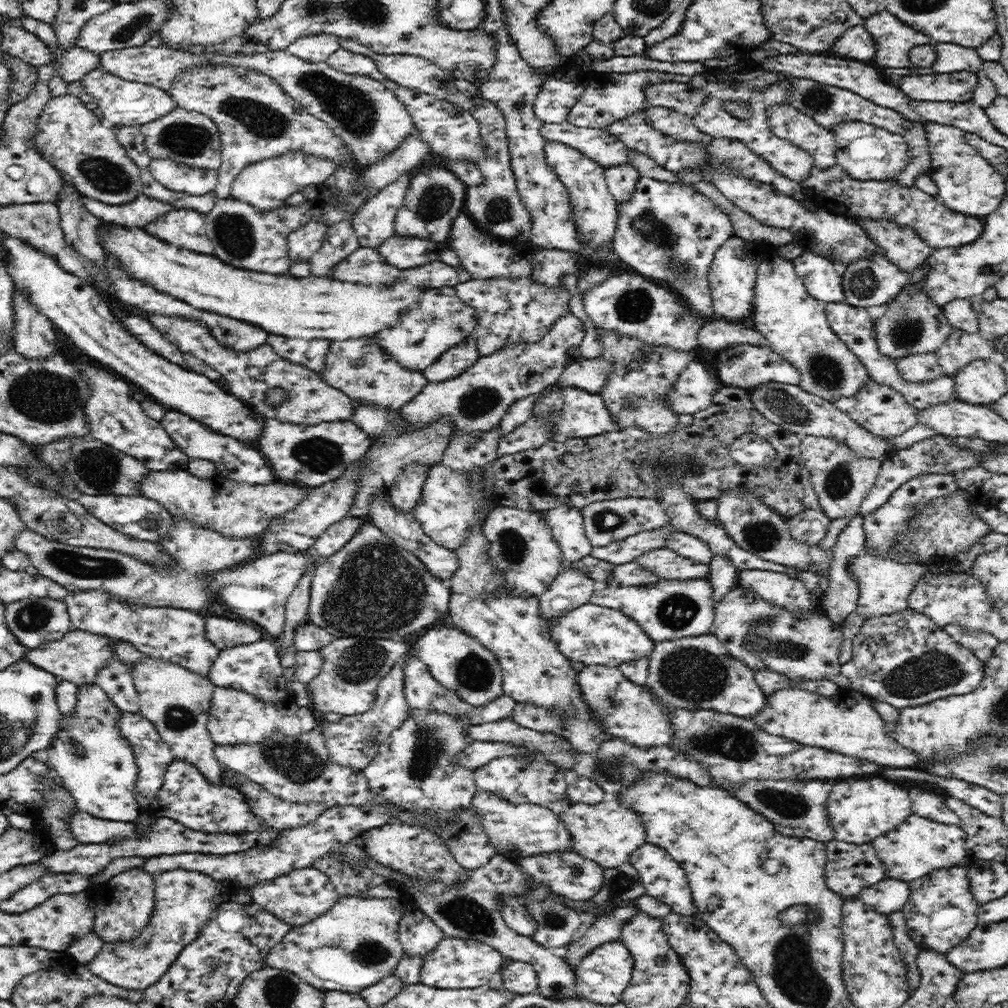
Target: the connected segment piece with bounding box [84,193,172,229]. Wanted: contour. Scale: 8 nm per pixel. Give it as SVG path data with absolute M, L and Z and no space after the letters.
M144 193L132 200L131 203L109 205L85 197L84 203L92 213L106 223L116 223L120 227L142 229L146 220L154 220L172 206L160 200L152 200Z

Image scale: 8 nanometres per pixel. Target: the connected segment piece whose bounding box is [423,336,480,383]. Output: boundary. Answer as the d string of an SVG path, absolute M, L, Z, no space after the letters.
M470 336L466 342L462 342L442 354L434 364L423 372L429 383L442 383L463 376L478 363L479 359L476 338Z

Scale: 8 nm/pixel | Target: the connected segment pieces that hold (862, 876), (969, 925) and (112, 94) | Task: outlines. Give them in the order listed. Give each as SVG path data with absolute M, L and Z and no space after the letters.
M833 839L825 844L828 849L825 867L827 883L833 892L840 894L843 898L858 897L862 888L868 888L867 886L886 878L882 861L876 857L870 844L838 843Z
M959 865L952 869L942 869L933 871L927 876L922 876L908 882L908 900L903 906L903 912L907 922L908 933L912 937L916 946L921 949L930 949L941 953L947 953L951 948L958 946L977 925L977 916L975 912L978 910L978 903L972 897L969 889L969 882L966 877L966 866Z
M101 68L92 70L84 79L86 79L86 91L96 99L99 114L103 116L106 123L111 123L112 126L127 124L142 127L168 116L170 112L174 112L179 107L168 90L150 83L124 80L102 72Z

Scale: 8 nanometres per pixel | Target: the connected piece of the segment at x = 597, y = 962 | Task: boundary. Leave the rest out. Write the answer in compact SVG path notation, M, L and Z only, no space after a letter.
M619 938L605 942L587 954L574 971L577 991L590 997L592 1001L600 1001L604 1004L617 1003L622 1000L624 991L633 978L634 964L634 957Z

